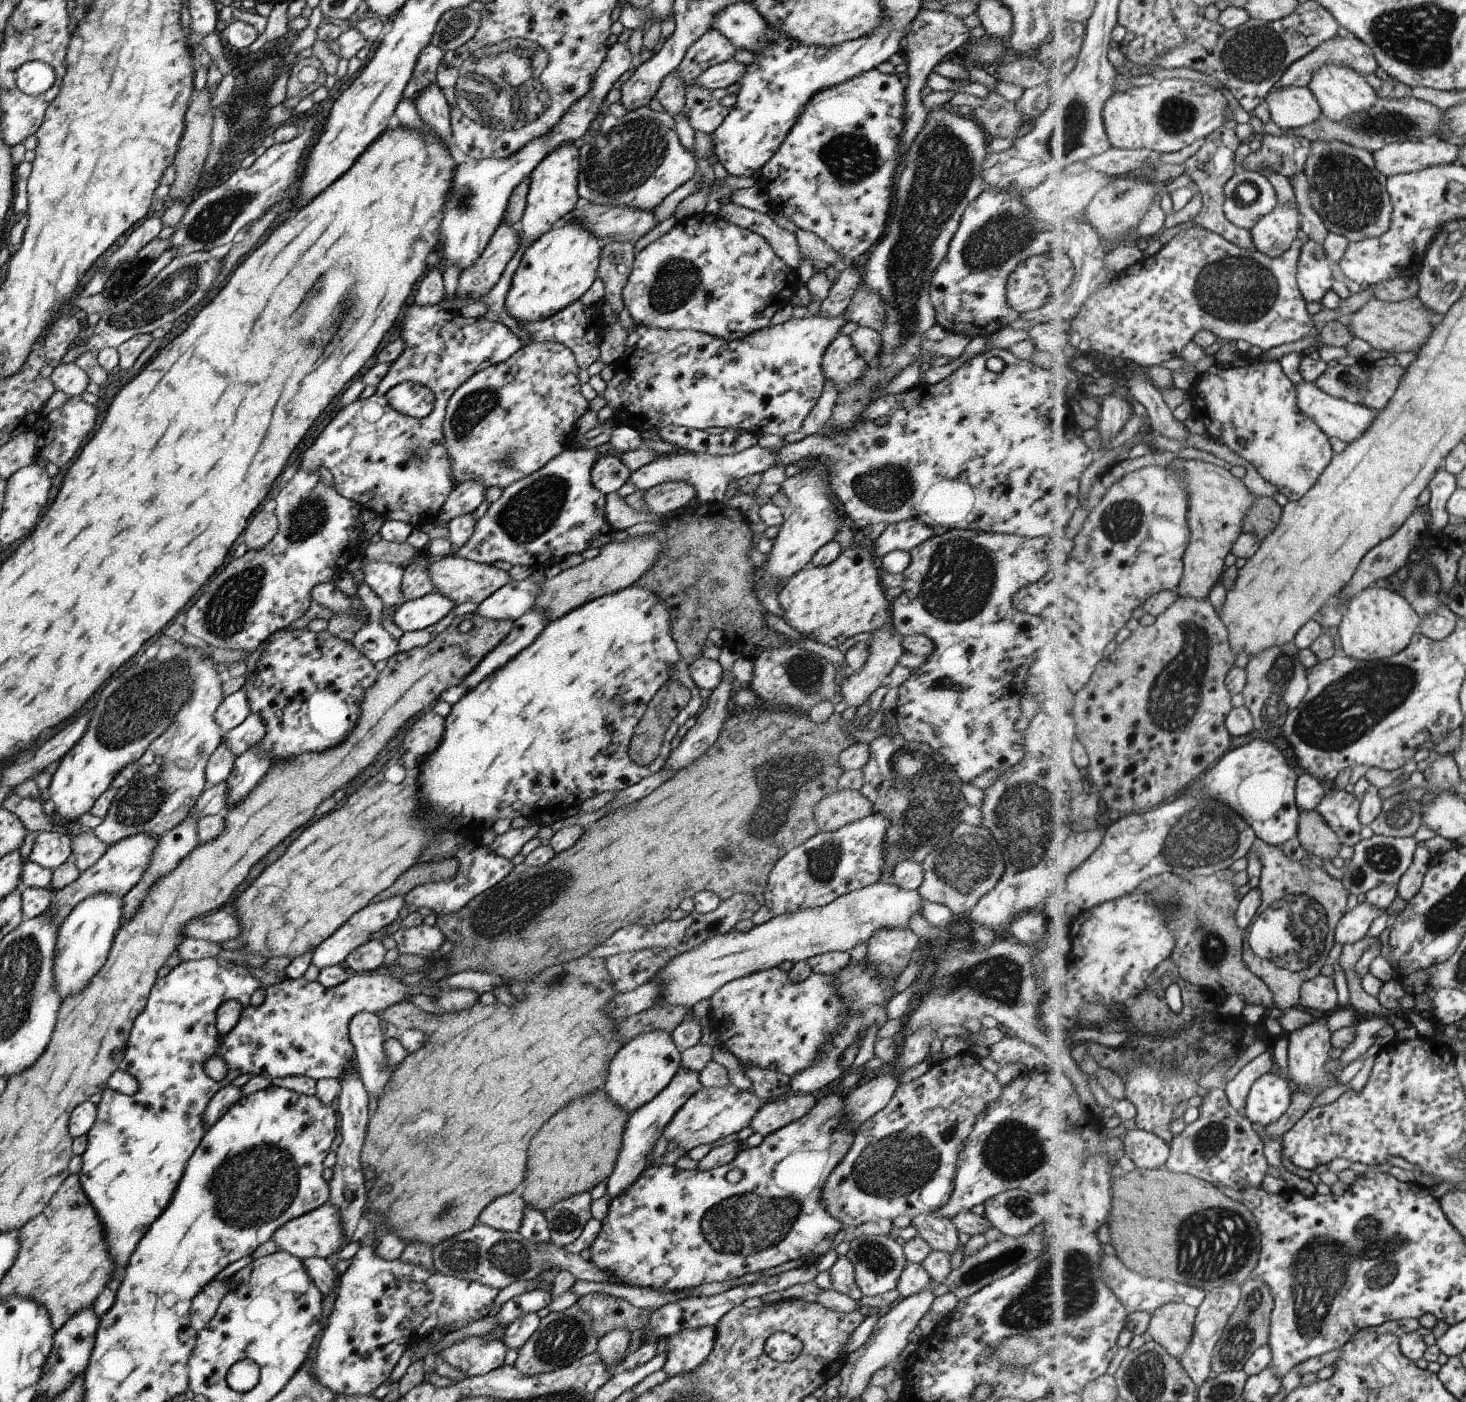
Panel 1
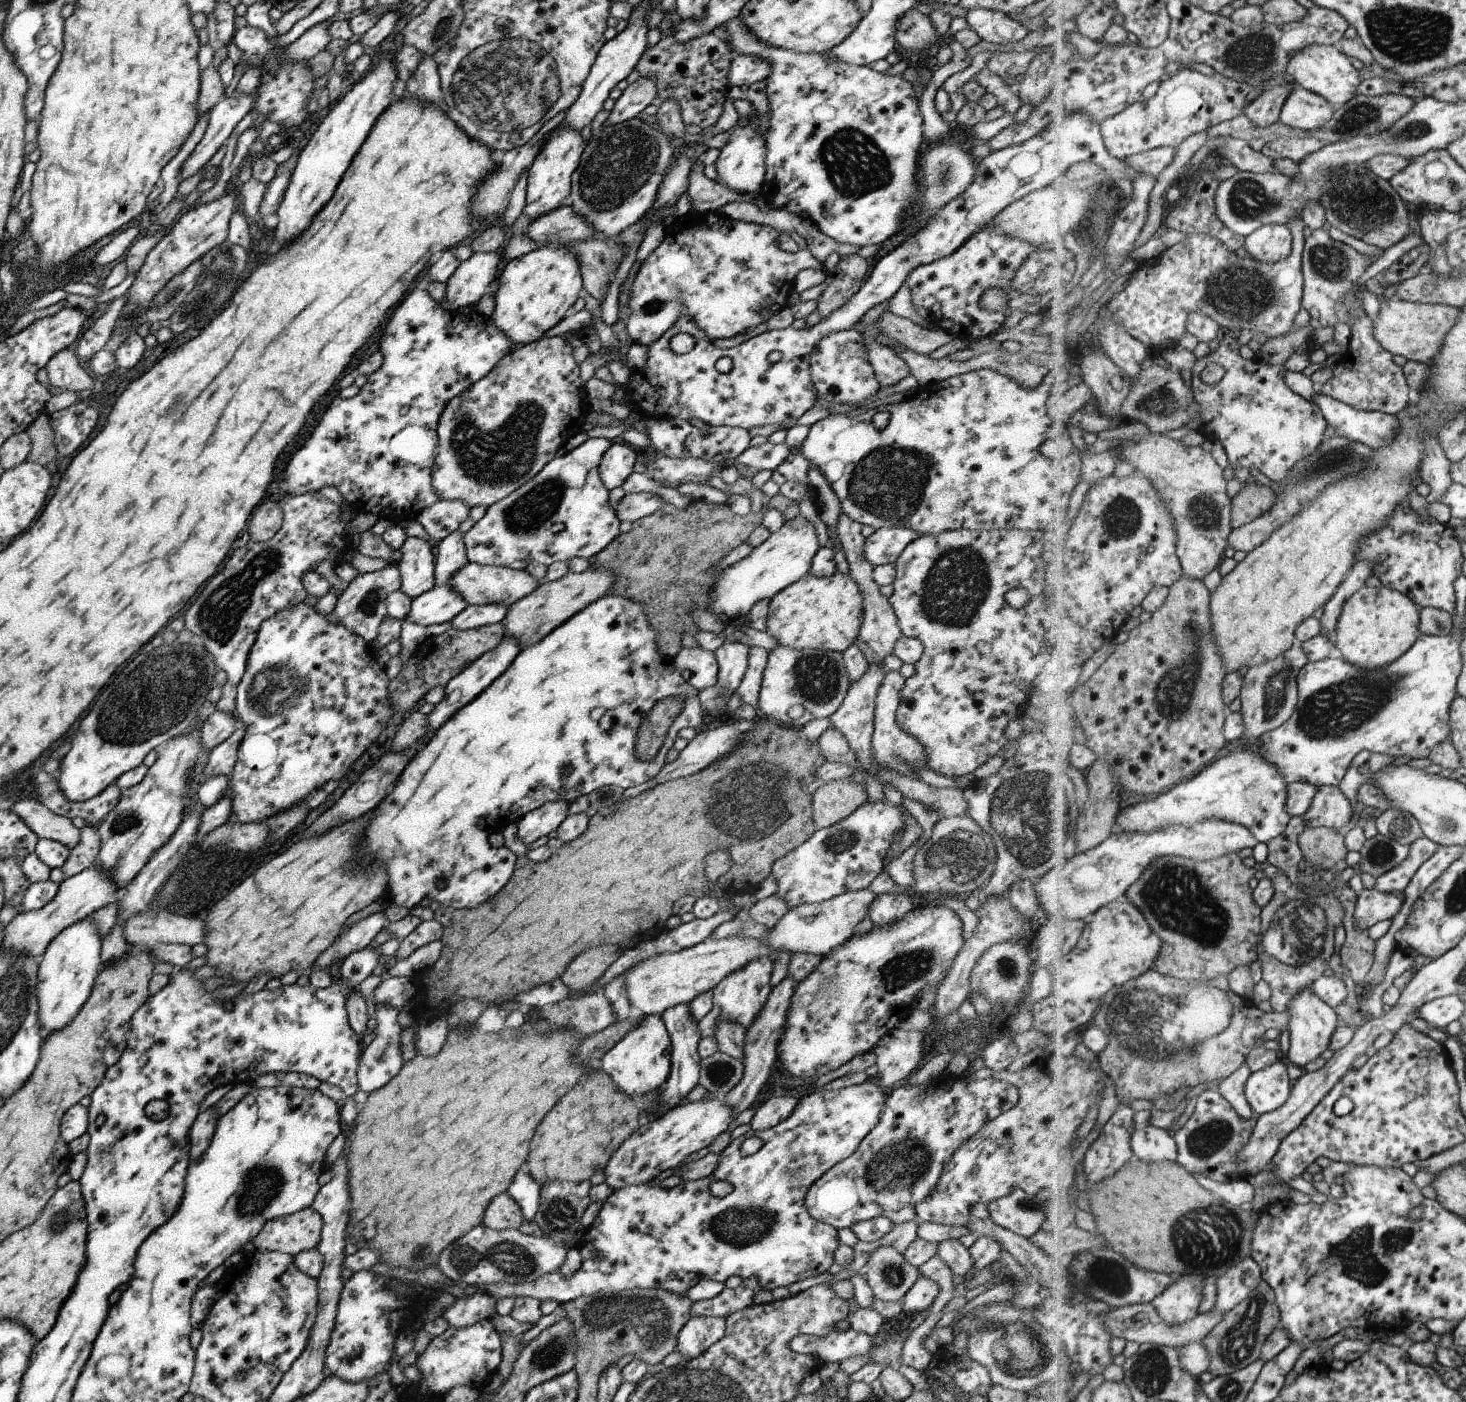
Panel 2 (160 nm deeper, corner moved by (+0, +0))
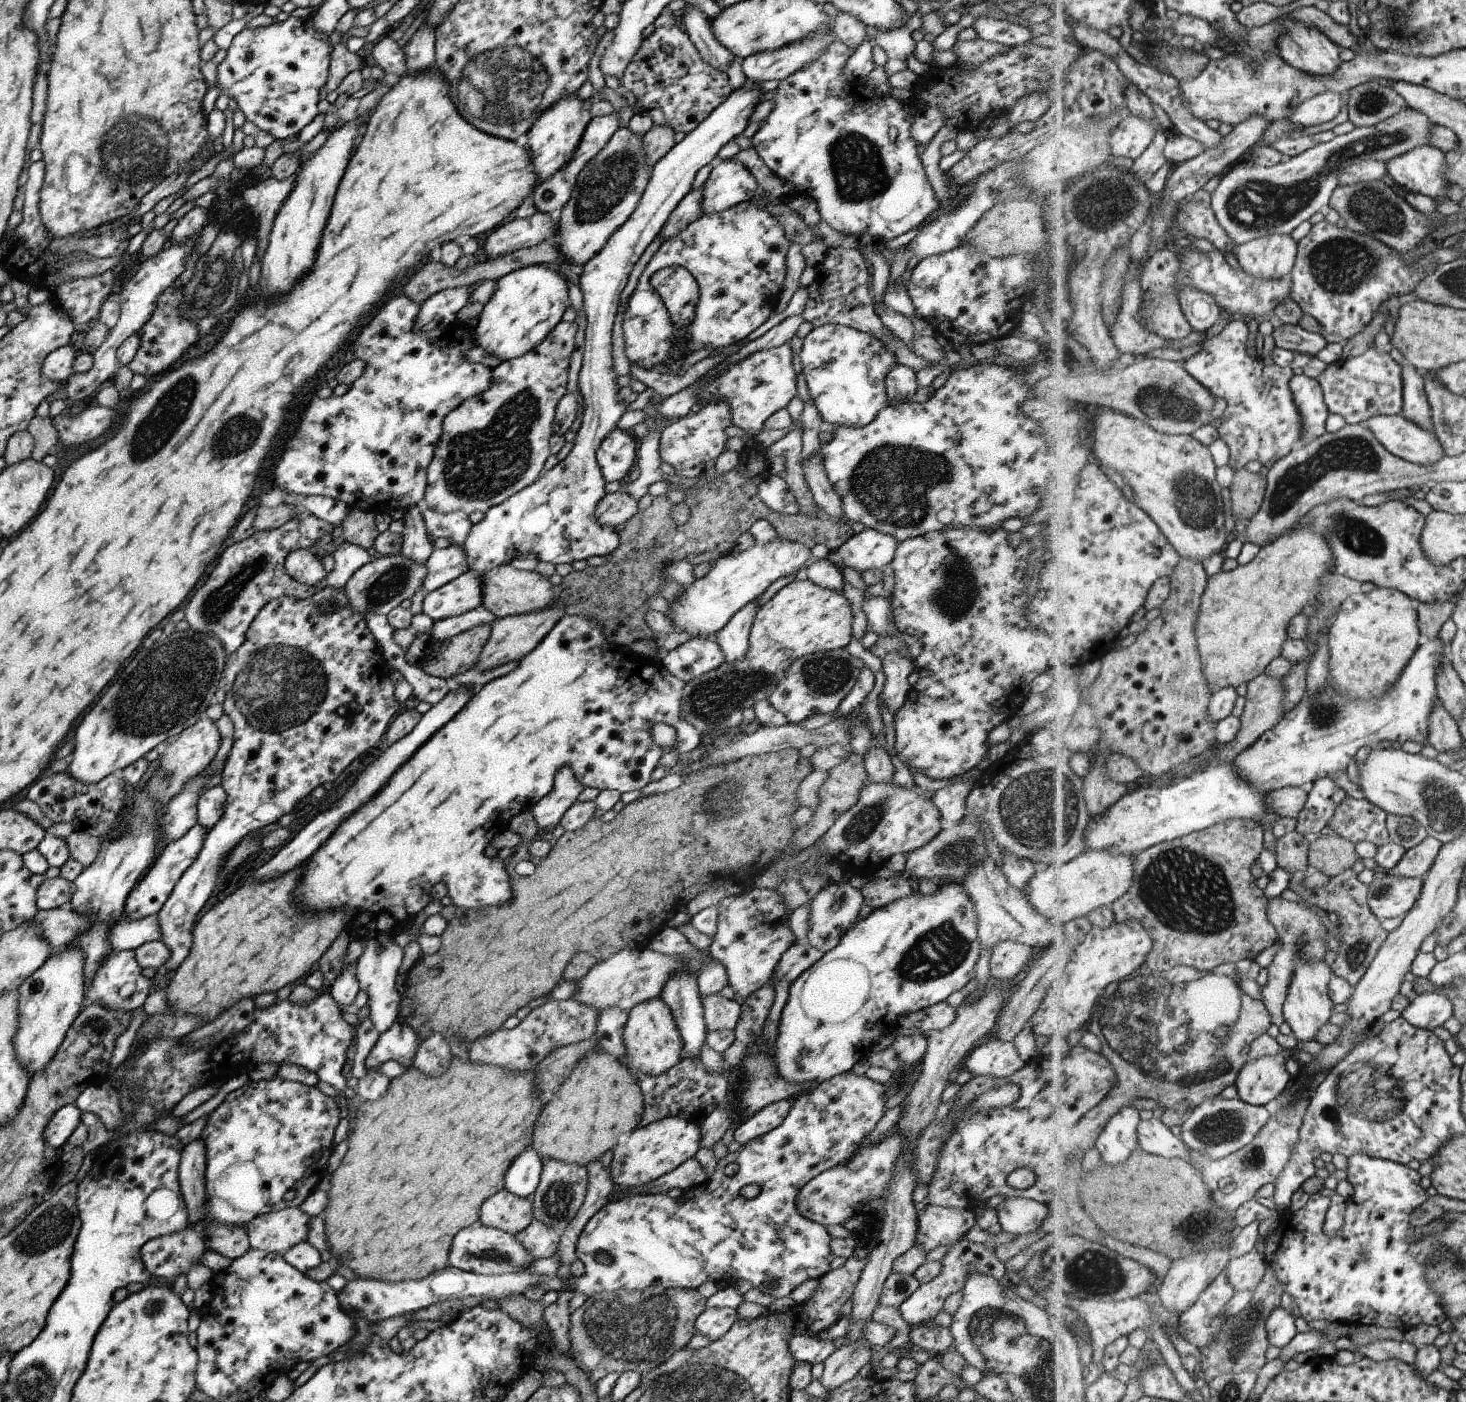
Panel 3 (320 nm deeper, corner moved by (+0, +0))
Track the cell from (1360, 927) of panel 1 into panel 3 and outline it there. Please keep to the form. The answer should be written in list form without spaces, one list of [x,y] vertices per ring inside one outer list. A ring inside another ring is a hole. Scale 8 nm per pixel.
[[[1392,877],[1375,879],[1369,886],[1368,902],[1373,913],[1381,922],[1389,918],[1403,917],[1421,899],[1424,888],[1423,877]]]

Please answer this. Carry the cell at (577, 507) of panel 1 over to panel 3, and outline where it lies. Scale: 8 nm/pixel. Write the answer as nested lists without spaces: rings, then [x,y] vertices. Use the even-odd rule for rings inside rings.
[[[746,79],[741,88],[731,91],[708,118],[657,160],[633,213],[611,234],[601,250],[579,269],[578,286],[586,321],[584,338],[579,342],[583,348],[583,360],[577,378],[579,393],[585,404],[581,426],[576,431],[573,444],[553,468],[542,471],[535,482],[489,508],[483,519],[471,526],[461,547],[469,570],[481,574],[495,566],[509,565],[511,560],[529,553],[534,554],[538,561],[571,565],[574,561],[585,561],[591,556],[607,556],[617,549],[617,532],[611,527],[597,524],[593,514],[595,506],[606,492],[606,483],[598,470],[595,452],[627,406],[617,400],[620,387],[615,383],[615,378],[618,375],[611,365],[611,326],[619,295],[633,265],[658,235],[681,198],[692,190],[696,172],[714,158],[723,145],[742,134],[762,94],[757,83]]]

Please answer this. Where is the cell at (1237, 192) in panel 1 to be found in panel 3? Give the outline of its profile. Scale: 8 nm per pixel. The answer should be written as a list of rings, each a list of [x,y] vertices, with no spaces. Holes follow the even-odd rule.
[[[1407,107],[1400,114],[1369,127],[1356,127],[1350,133],[1337,136],[1332,142],[1322,143],[1300,156],[1288,158],[1273,167],[1261,167],[1245,158],[1231,167],[1231,170],[1221,177],[1218,187],[1212,192],[1212,212],[1221,227],[1238,244],[1260,238],[1264,235],[1290,235],[1301,222],[1310,219],[1329,205],[1333,192],[1338,188],[1341,174],[1351,166],[1364,161],[1390,162],[1397,156],[1402,156],[1415,148],[1428,145],[1435,125],[1420,111]]]

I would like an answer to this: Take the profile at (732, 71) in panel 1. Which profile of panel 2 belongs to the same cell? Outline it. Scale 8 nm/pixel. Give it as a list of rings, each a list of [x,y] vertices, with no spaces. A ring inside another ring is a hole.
[[[737,55],[732,58],[729,70],[725,72],[725,78],[730,87],[741,85],[749,87],[755,82],[766,80],[767,74],[769,74],[769,64],[765,60],[760,60],[755,56]]]

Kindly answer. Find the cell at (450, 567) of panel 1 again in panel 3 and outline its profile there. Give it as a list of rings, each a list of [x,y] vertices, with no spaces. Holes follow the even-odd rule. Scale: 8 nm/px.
[[[500,565],[485,570],[480,577],[481,606],[491,612],[496,619],[541,610],[556,598],[556,587],[552,587],[547,578],[543,578],[535,571],[516,570],[510,565]]]

